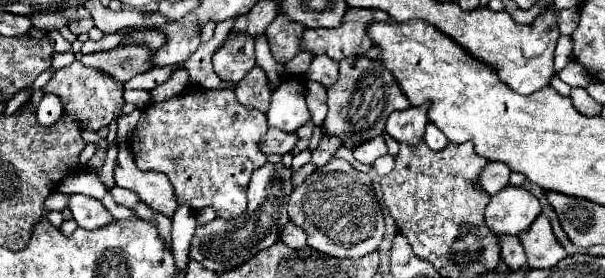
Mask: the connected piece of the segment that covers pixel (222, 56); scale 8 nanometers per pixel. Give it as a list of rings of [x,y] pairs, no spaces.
[[[231,35],[213,55],[215,73],[227,83],[239,83],[255,67],[255,49],[247,35]]]

